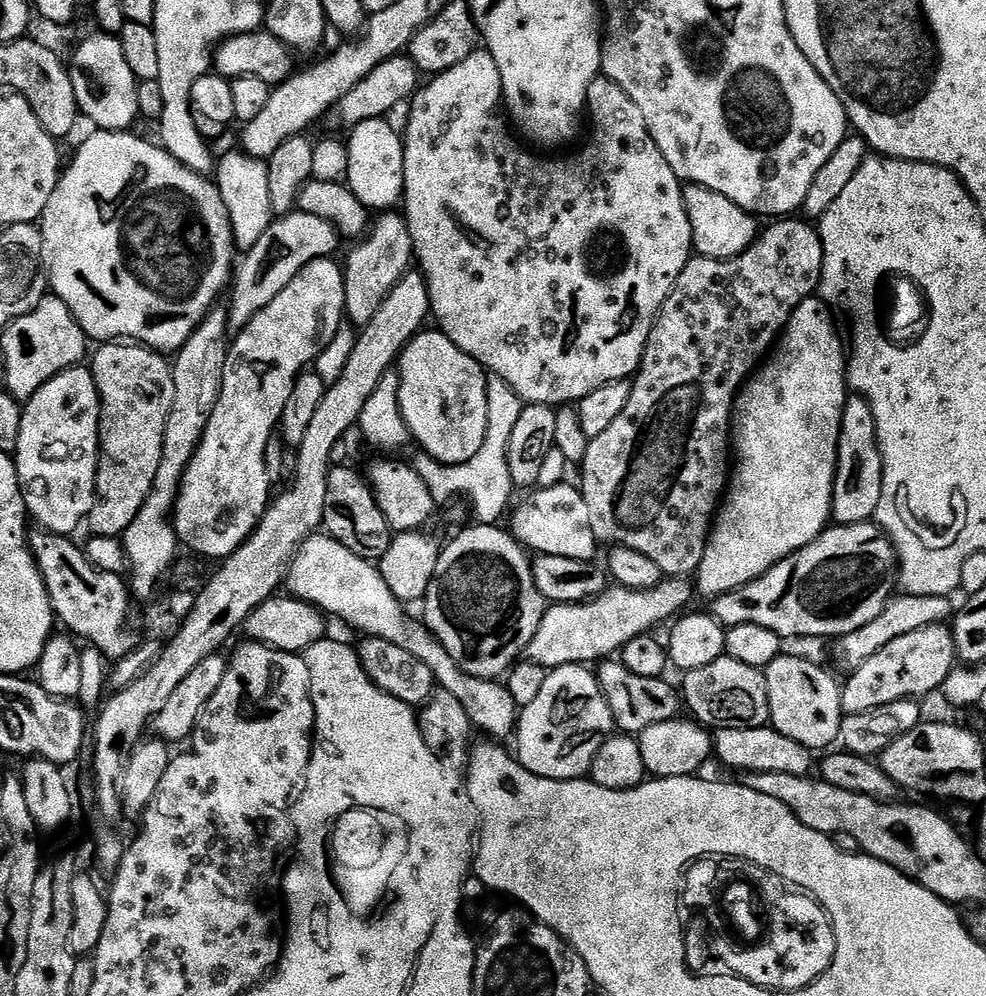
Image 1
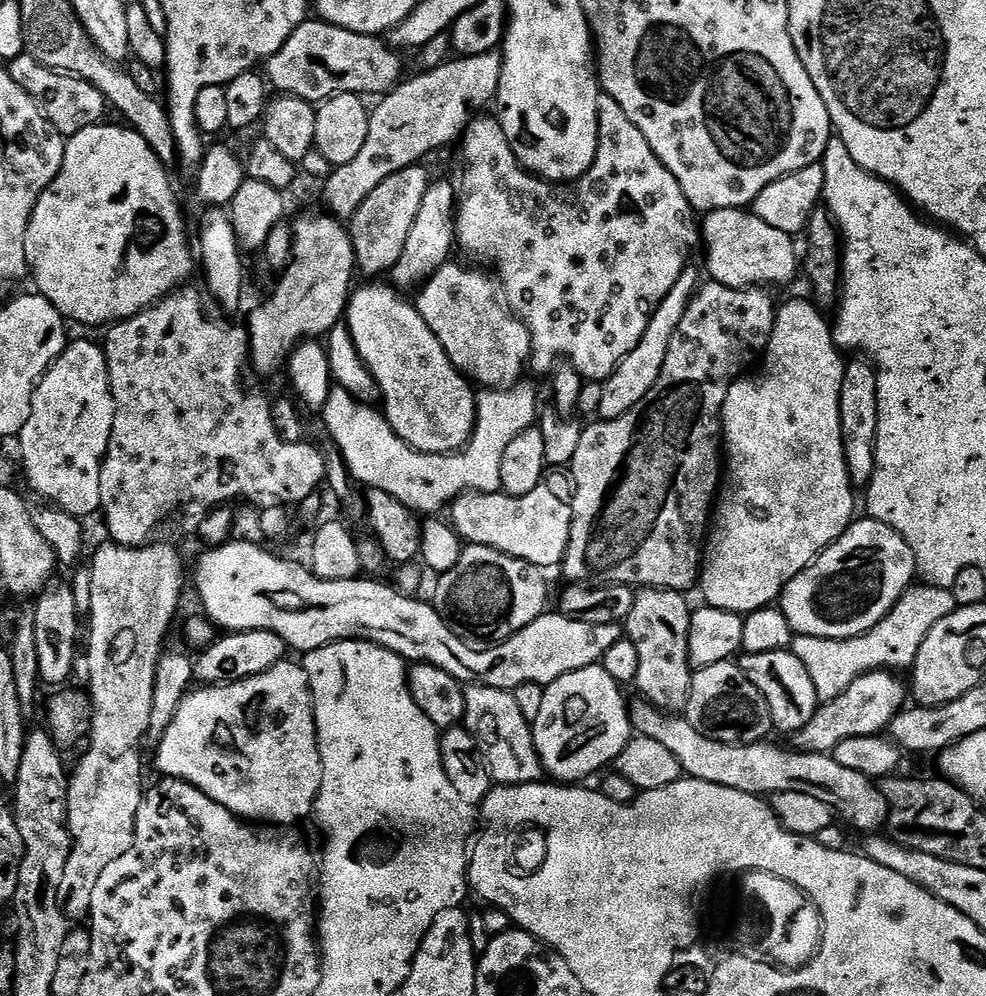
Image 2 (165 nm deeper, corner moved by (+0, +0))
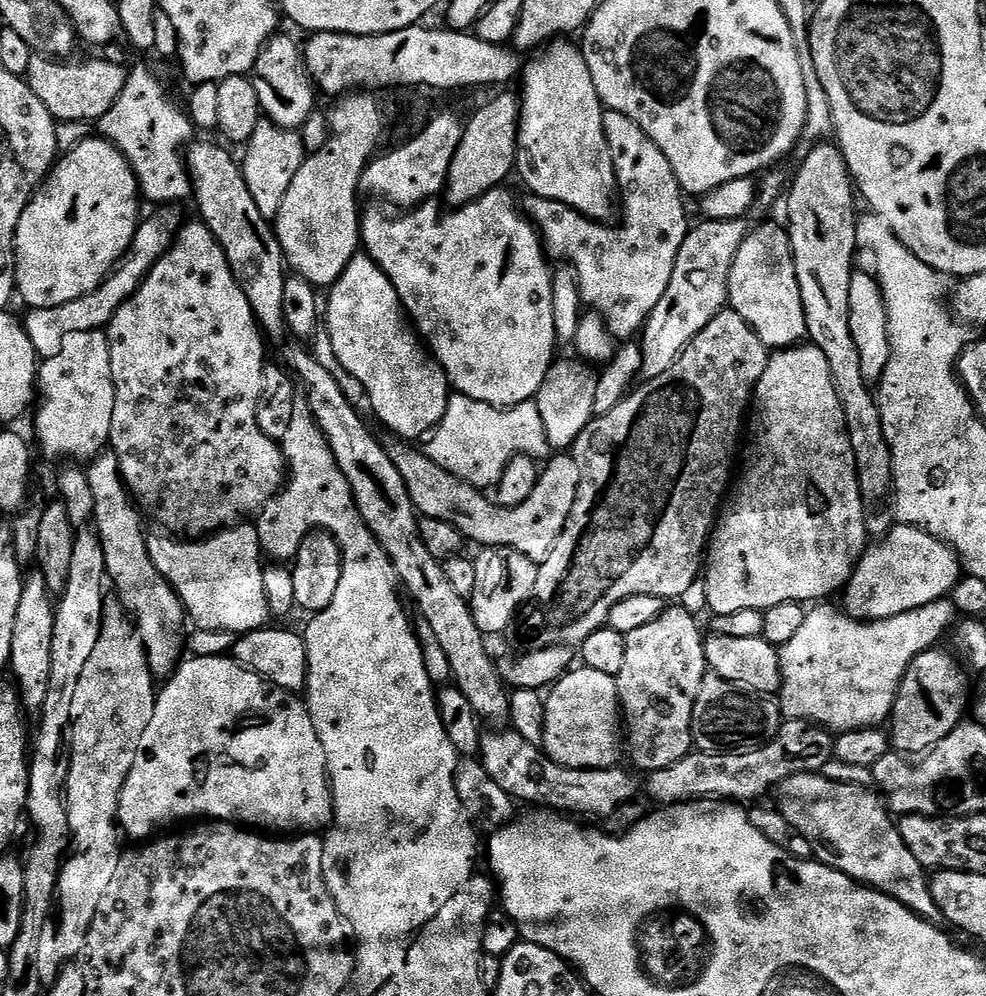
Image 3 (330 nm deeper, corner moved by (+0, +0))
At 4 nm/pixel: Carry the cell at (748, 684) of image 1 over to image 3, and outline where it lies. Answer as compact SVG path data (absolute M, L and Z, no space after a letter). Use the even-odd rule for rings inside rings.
M708 674L694 702L692 742L702 752L750 752L770 744L780 734L781 723L782 713L775 699Z

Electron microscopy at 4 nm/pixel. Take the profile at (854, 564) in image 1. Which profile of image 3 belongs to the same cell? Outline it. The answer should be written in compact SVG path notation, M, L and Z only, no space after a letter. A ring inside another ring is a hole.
M897 524L887 536L869 543L842 589L842 608L855 620L885 620L945 599L960 580L960 560L947 544L924 529Z

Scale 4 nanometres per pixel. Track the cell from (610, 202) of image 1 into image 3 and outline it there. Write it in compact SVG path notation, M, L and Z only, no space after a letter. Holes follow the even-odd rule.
M605 111L604 133L614 158L616 187L622 201L620 228L591 220L562 202L541 196L525 195L522 208L540 233L545 253L553 261L566 262L574 273L581 301L603 316L610 335L628 342L647 324L654 306L662 302L690 221L684 213L685 193L680 190L678 178L674 178L674 170L670 170L670 162L666 162L666 154L654 146L642 126L630 122L626 114Z

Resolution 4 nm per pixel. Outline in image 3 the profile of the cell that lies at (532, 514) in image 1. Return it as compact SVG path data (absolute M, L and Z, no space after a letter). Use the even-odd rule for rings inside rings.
M404 442L396 443L400 444L389 443L387 452L393 460L394 466L398 468L398 473L402 474L406 490L409 491L413 505L421 517L429 516L430 518L438 518L442 522L450 522L450 526L454 526L462 533L465 541L472 543L473 540L476 544L484 544L480 546L483 546L485 549L513 548L522 554L526 554L526 558L533 560L537 566L543 564L552 547L558 542L558 538L570 518L570 510L574 510L574 498L578 498L580 471L578 470L578 462L575 455L553 455L547 461L549 464L543 465L540 481L534 486L534 494L530 494L530 498L526 498L526 502L522 502L522 506L502 508L499 504L489 499L489 497L488 501L484 497L487 495L483 491L476 489L473 484L467 484L465 480L459 480L456 476L449 474L445 468L438 466L438 462L434 462L431 456L425 454L421 449L420 453L416 446L409 446Z

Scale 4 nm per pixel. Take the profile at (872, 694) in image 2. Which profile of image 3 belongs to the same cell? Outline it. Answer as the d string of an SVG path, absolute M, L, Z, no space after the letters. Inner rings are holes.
M785 719L780 726L780 734L772 739L770 744L762 746L761 748L754 748L750 752L702 752L699 750L693 750L688 753L686 758L682 758L670 766L666 770L658 770L657 772L651 773L646 780L646 792L649 792L654 799L657 800L657 805L660 806L671 806L673 804L687 804L689 800L727 800L729 802L745 802L744 800L756 800L759 796L764 796L768 791L775 789L783 780L788 780L790 777L796 774L802 774L803 772L820 772L821 770L827 769L828 765L832 763L834 759L834 736L829 729L822 728L819 726L813 726L807 720L790 720Z

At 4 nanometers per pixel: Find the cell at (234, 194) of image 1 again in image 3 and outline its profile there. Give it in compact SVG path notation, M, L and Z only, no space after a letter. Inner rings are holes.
M261 118L258 130L254 130L243 152L242 167L246 186L250 186L250 194L254 197L254 203L258 205L258 211L269 222L275 221L278 210L282 210L282 198L286 198L286 190L290 190L294 174L302 170L306 159L300 133L295 128L279 128L271 120Z

